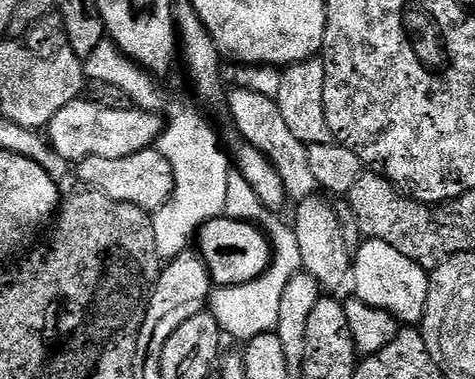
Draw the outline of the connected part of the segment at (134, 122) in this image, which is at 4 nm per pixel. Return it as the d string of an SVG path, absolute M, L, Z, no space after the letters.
M75 98L63 110L59 110L47 125L48 144L68 162L80 162L86 156L95 158L127 158L136 152L143 152L154 147L159 135L158 117L146 111L130 106L123 110L107 110L107 106L92 104L87 98Z

